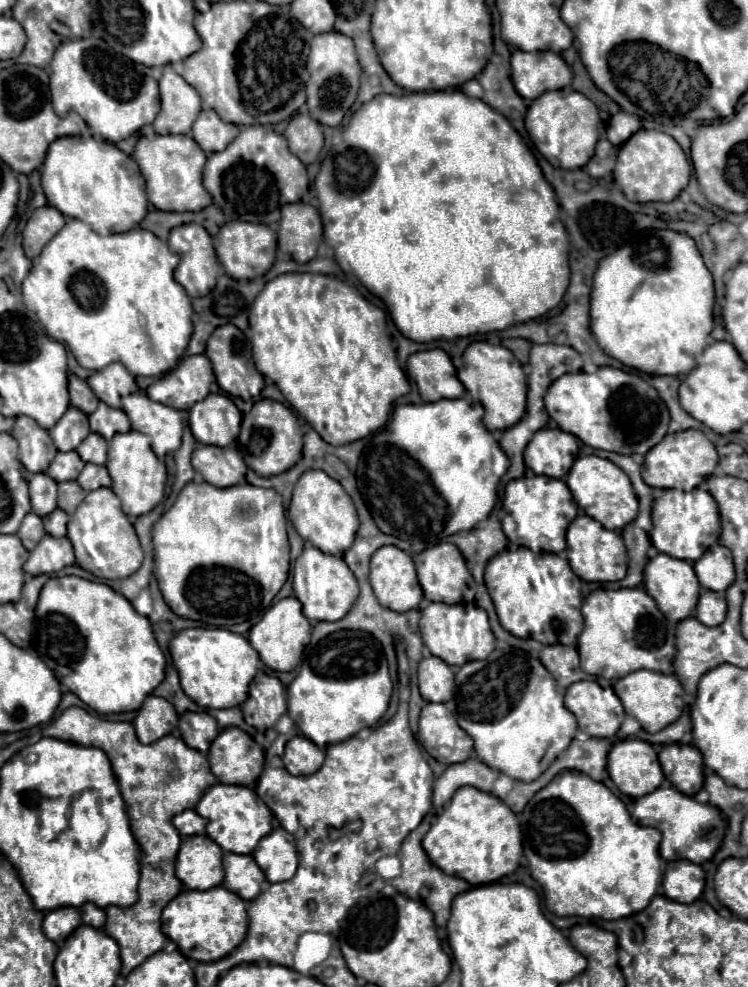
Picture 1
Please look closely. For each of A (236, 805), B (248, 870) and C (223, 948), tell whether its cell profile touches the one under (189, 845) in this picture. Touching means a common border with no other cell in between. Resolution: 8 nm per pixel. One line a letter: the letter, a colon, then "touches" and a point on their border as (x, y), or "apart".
A: touches (215, 842)
B: touches (223, 868)
C: touches (202, 889)

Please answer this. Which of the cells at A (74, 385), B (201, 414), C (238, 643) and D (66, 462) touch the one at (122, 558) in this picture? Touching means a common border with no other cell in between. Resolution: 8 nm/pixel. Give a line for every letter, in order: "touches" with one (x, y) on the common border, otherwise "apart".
A: apart
B: apart
C: apart
D: apart

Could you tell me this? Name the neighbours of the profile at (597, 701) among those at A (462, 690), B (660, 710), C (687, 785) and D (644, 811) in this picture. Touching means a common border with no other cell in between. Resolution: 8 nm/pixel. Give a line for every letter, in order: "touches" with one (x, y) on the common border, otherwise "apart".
A: touches (570, 711)
B: touches (618, 698)
C: apart
D: apart

